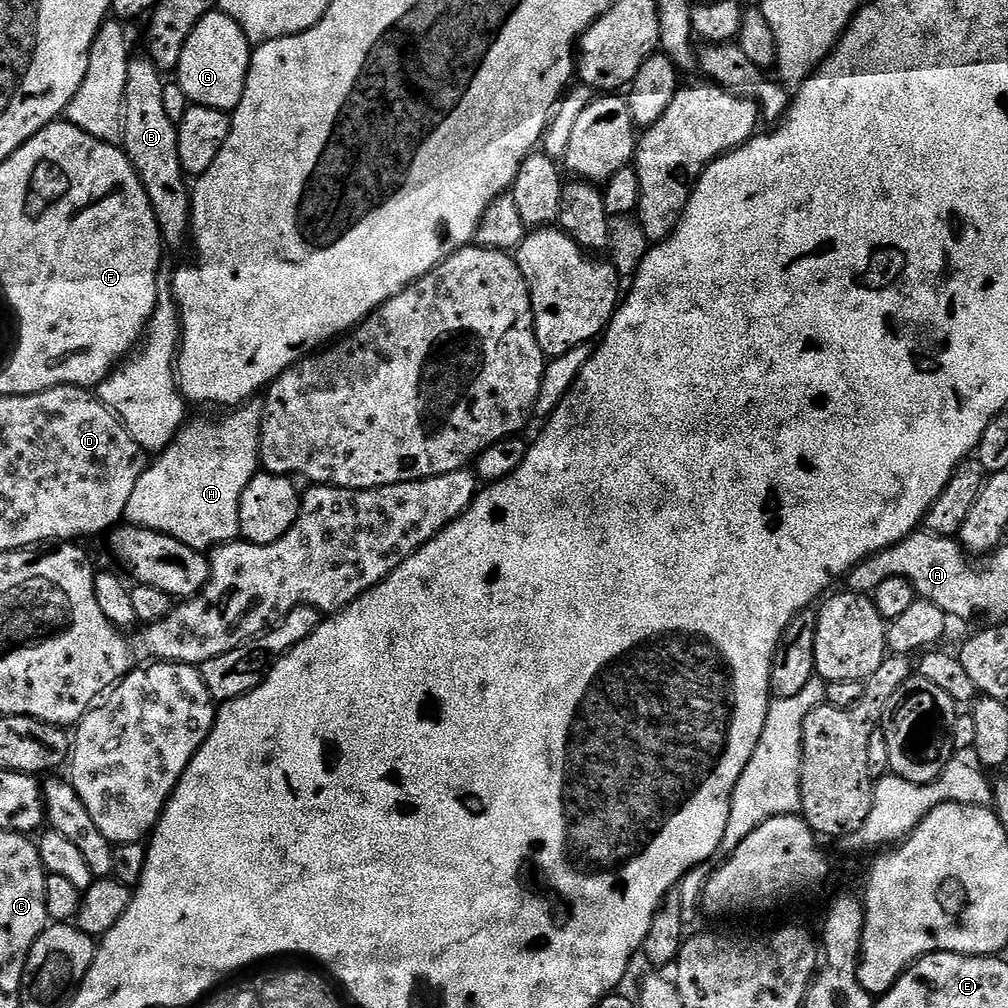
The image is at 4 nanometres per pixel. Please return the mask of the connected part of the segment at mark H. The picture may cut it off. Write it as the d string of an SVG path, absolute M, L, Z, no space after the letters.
M249 402L237 407L235 410L229 411L227 414L220 414L217 420L189 419L175 438L173 438L171 446L159 453L159 455L149 463L148 468L142 474L142 478L138 478L133 492L130 493L130 502L124 511L127 523L137 528L149 528L155 532L164 532L167 536L178 538L178 542L193 545L201 550L211 550L217 548L219 544L228 544L231 540L237 539L237 537L240 536L240 503L242 502L242 490L246 490L246 486L250 486L250 482L262 468L260 463L261 415L261 405L256 402Z

